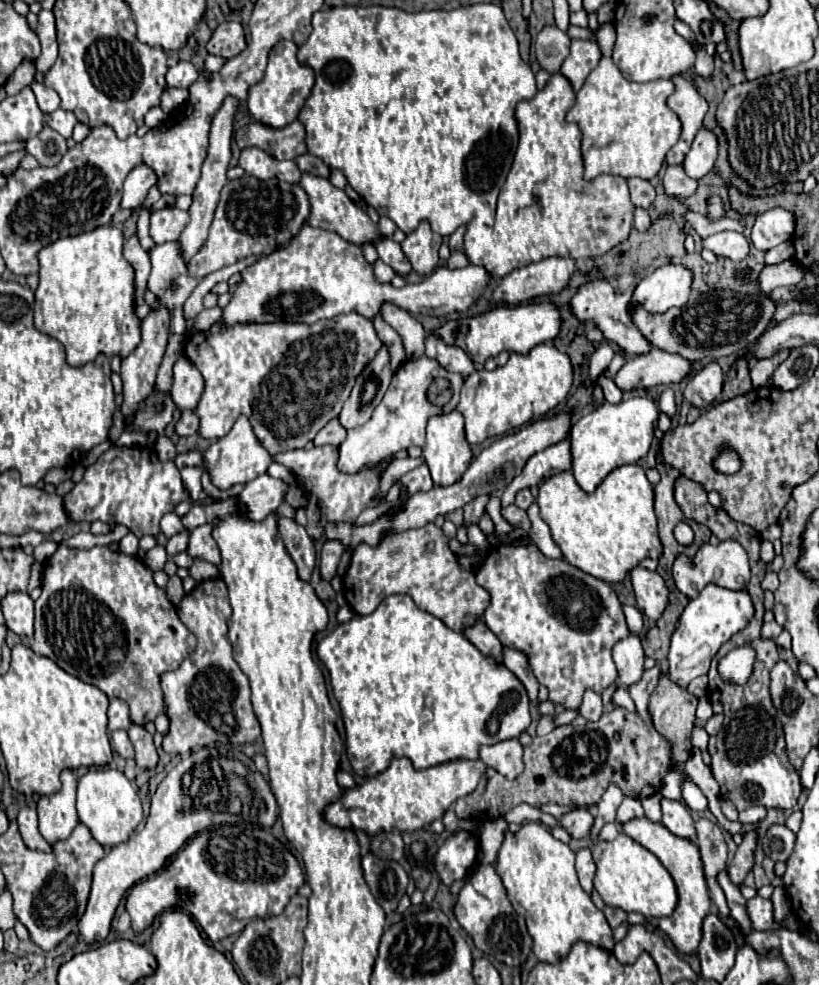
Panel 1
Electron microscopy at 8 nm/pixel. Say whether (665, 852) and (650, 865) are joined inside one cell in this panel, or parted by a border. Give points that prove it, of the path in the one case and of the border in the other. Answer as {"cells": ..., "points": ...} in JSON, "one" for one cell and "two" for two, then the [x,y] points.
{"cells":"two","points":[[622,832],[630,836],[638,844],[644,846],[646,850],[652,852],[674,879],[678,895],[676,909],[672,912],[671,916],[660,919]]}

